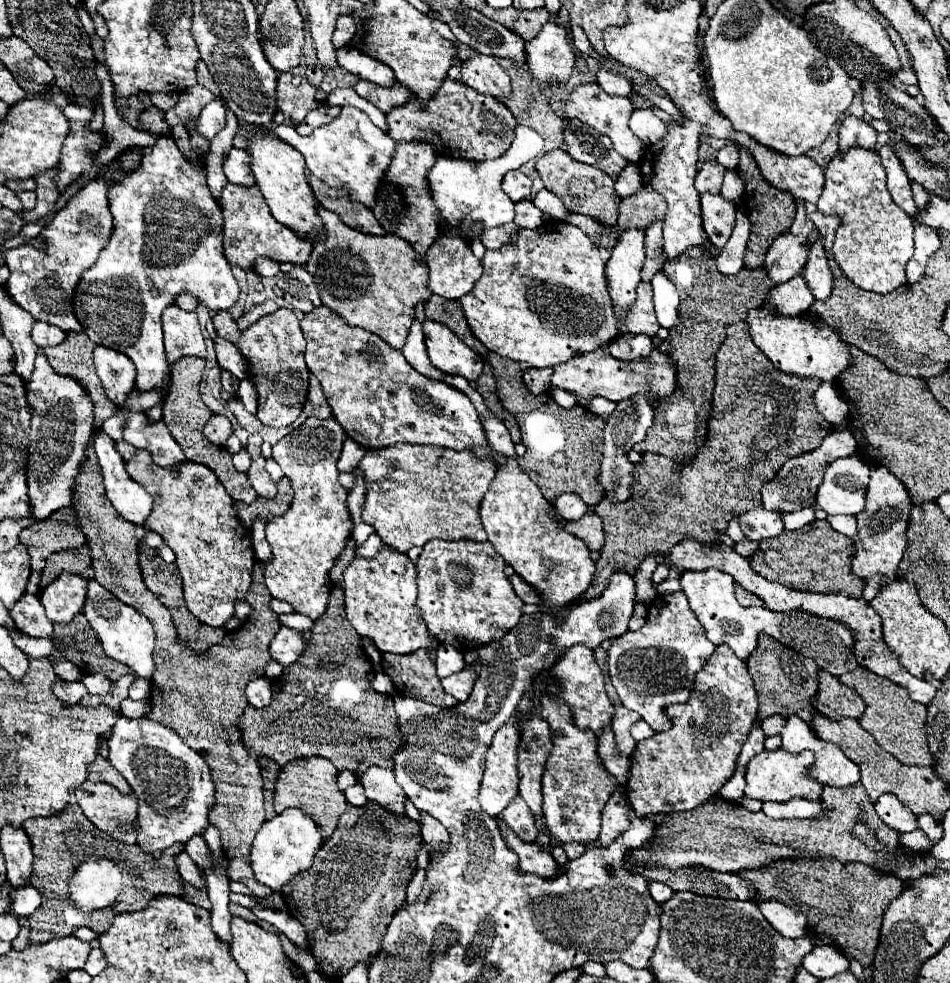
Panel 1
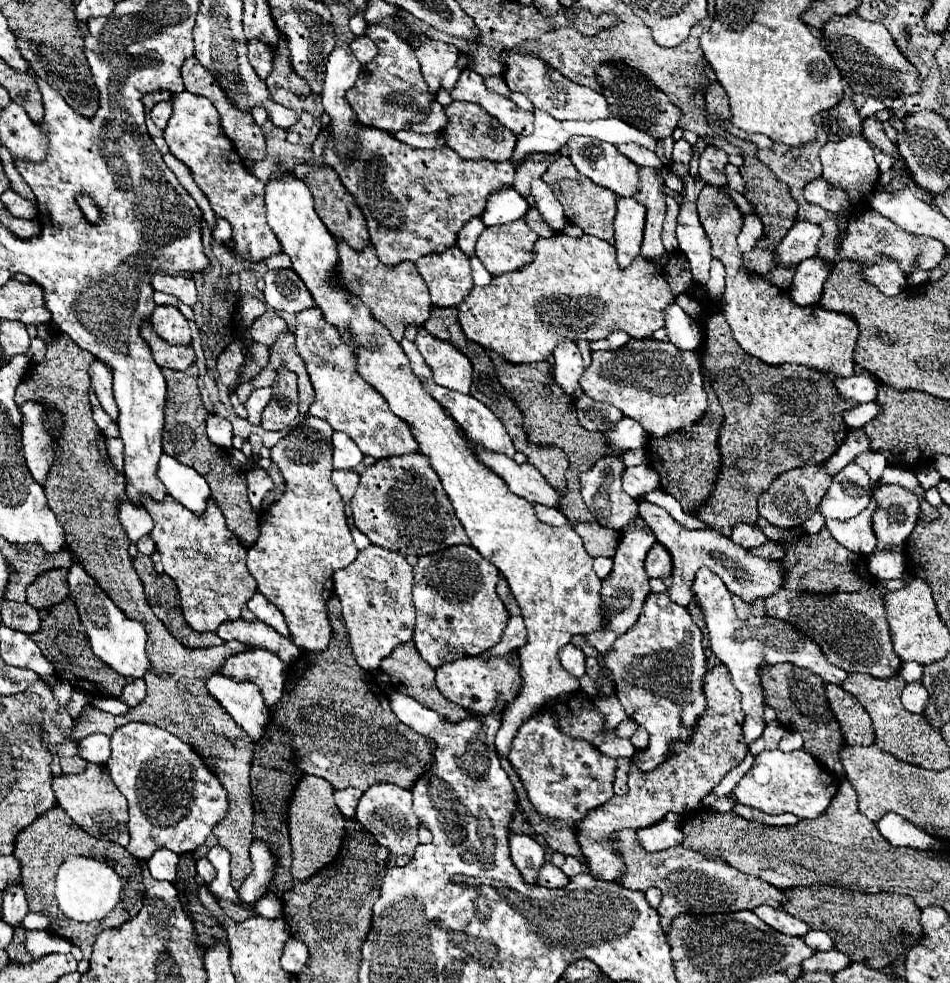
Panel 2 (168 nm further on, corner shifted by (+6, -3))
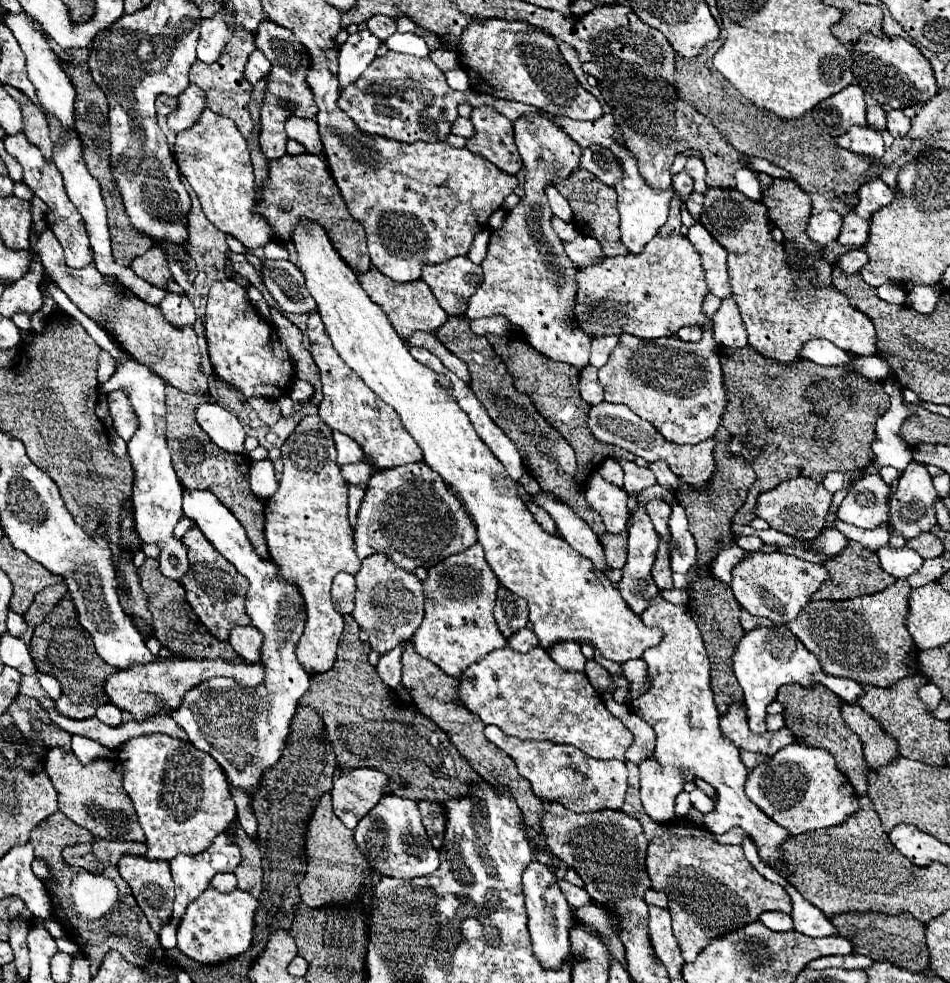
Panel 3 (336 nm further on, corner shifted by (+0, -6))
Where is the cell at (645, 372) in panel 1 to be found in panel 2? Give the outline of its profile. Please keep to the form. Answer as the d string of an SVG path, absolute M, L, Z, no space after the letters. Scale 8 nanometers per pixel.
M631 339L617 351L595 351L591 367L581 377L581 389L597 401L617 405L625 417L635 419L651 437L685 433L707 411L707 393L699 355L681 351L671 341Z

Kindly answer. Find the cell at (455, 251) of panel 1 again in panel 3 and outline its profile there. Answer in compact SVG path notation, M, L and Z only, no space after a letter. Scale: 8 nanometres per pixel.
M457 256L441 264L425 266L421 278L429 284L431 292L447 314L463 316L469 298L483 282L483 270L467 260L467 256Z

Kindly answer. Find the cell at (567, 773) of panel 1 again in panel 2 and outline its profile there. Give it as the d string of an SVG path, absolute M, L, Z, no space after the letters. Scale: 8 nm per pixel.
M537 713L525 721L525 725L521 725L511 743L507 759L521 777L529 801L535 805L541 817L561 819L575 827L591 809L601 807L615 795L613 781L617 761L603 757L587 741L561 733L551 713Z

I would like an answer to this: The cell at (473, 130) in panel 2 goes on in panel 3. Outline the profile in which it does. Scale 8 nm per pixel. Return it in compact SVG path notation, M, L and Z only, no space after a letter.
M487 106L473 108L471 122L475 126L475 134L467 138L465 148L487 158L503 172L517 174L523 166L523 160L515 148L513 122Z

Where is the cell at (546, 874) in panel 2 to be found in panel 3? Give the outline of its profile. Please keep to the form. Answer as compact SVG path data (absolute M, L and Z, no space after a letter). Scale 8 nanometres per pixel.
M559 878L559 880L557 880L557 884L559 884L559 888L561 888L563 896L567 898L569 906L573 906L573 908L581 908L581 906L585 906L585 904L589 904L589 902L591 902L591 898L589 898L589 894L587 894L587 890L585 890L585 888L573 886L573 884L569 884L565 878Z

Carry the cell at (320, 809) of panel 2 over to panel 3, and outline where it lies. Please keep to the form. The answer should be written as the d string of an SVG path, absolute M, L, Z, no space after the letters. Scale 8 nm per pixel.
M323 794L305 834L305 854L307 854L307 874L299 884L301 900L311 908L321 908L327 904L355 902L361 894L361 888L371 888L367 860L359 850L353 830L349 830L333 812L331 794Z

